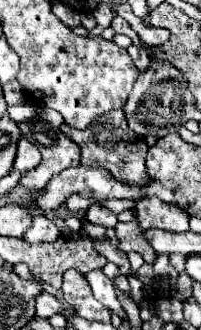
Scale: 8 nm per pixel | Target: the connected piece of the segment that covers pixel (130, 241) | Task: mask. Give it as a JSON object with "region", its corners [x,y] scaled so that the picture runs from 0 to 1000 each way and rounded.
{"region":[[[677,636],[667,642],[667,667],[647,673],[587,673],[577,679],[577,721],[587,721],[587,758],[637,770],[637,764],[687,764],[716,794],[766,800],[776,788],[776,764],[746,758],[746,733],[716,721],[716,697],[687,685],[677,673]]]}

